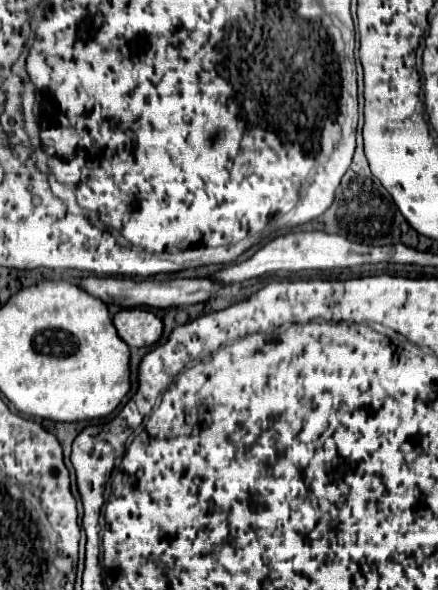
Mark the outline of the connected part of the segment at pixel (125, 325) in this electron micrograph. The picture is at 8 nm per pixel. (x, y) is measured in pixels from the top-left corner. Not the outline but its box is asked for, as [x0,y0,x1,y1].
[113,309,163,347]

